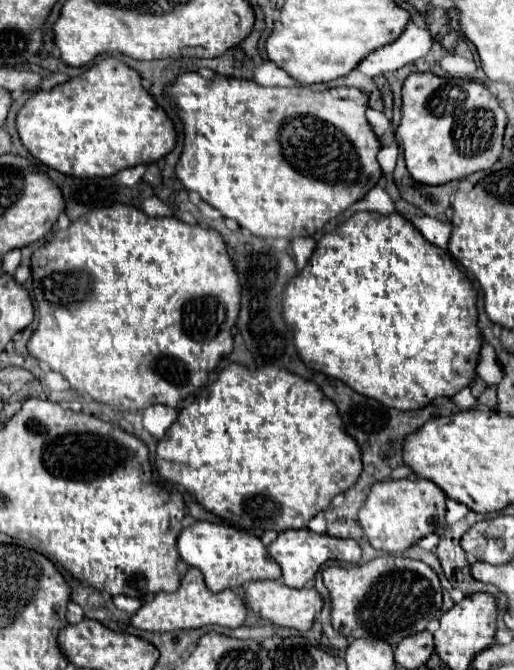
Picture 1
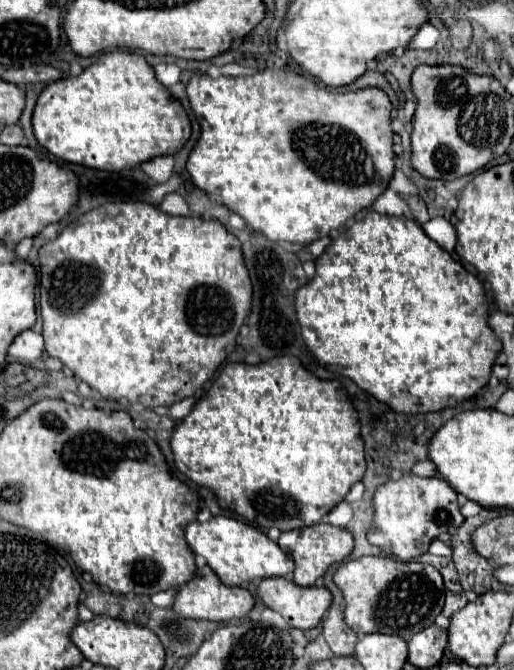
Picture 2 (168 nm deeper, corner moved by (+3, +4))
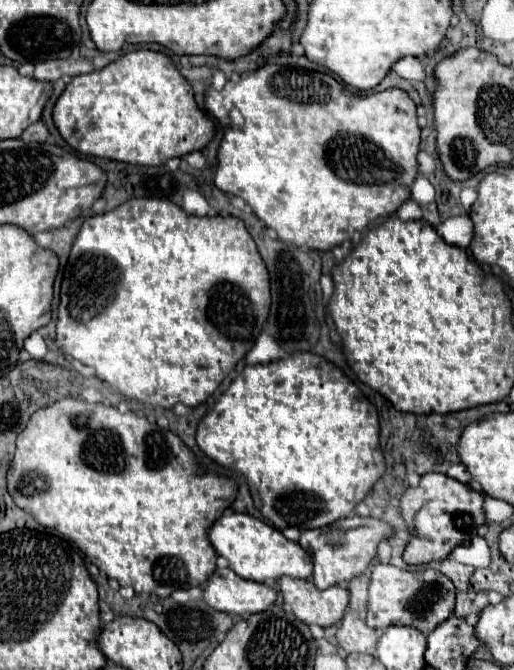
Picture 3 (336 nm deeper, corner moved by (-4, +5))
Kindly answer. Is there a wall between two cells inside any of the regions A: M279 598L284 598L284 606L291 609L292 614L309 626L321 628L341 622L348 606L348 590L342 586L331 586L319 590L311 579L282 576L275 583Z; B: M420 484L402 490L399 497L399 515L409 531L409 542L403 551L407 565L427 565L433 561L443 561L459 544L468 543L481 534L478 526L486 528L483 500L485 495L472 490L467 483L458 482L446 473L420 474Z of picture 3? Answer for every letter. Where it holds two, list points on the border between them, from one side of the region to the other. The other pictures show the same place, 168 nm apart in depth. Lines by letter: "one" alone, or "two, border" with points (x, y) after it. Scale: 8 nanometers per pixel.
A: one
B: one

